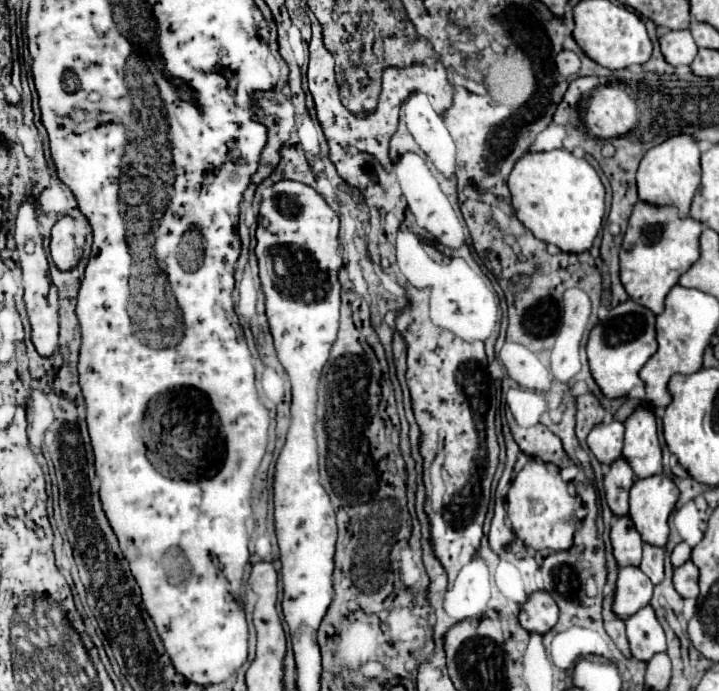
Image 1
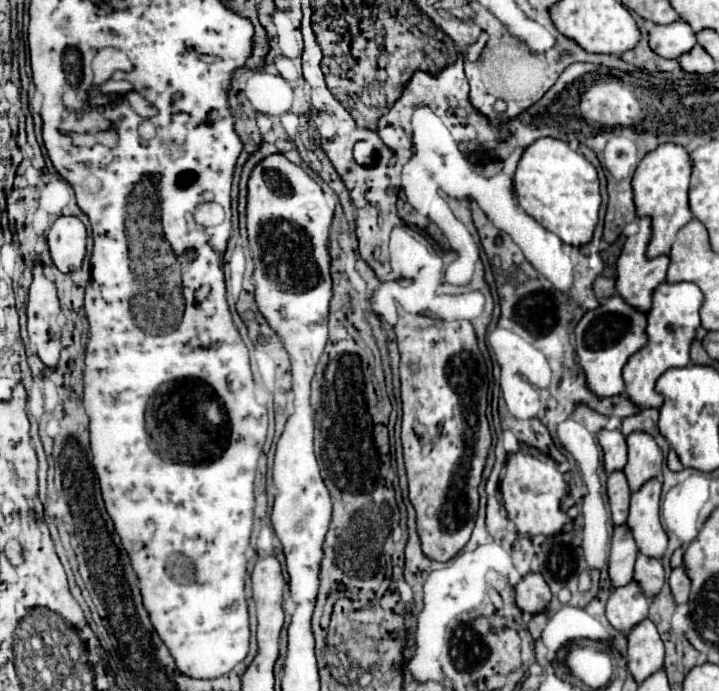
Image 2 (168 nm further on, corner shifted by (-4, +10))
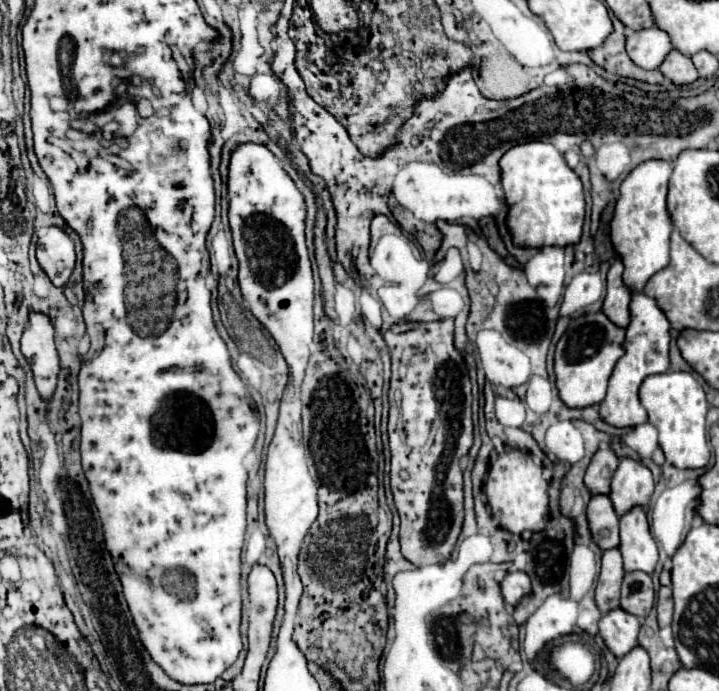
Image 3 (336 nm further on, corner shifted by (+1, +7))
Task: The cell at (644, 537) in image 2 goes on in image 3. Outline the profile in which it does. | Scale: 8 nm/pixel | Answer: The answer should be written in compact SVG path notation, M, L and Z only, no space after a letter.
M642 508L630 510L620 518L620 546L624 572L642 570L652 574L658 562L658 548L648 528L648 518Z

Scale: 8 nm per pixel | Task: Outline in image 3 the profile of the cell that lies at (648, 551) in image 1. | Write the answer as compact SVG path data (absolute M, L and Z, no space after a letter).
M630 572L622 580L622 600L620 608L634 614L638 620L646 618L654 604L652 578L646 572Z

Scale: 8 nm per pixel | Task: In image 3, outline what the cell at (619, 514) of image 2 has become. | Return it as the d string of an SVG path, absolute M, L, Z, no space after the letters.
M594 496L586 510L588 528L592 532L592 540L600 550L610 550L618 546L618 516L612 508L608 496Z

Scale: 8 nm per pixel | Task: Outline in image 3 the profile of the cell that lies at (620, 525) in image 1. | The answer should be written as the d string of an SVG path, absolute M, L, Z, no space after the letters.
M618 548L606 550L602 554L602 570L596 584L596 606L602 614L618 608L622 578L624 578L624 568Z

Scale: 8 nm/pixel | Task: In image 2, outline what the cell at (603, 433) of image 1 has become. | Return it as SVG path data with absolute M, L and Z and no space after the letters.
M601 429L597 433L597 437L599 437L599 443L603 447L607 473L623 469L627 463L627 443L625 443L623 433L619 429L613 429L613 431Z

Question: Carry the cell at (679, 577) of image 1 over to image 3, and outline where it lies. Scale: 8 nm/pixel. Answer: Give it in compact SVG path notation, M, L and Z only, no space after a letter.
M662 586L660 592L658 592L658 606L656 606L656 610L658 610L658 626L660 628L664 628L664 626L668 626L672 622L672 608L674 608L672 592L670 592L670 588Z

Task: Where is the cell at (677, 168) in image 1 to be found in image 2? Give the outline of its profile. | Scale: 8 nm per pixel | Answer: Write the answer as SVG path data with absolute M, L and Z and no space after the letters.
M663 143L641 159L641 163L633 175L633 189L635 189L637 215L639 217L647 215L653 219L653 237L651 237L651 245L647 249L649 257L669 253L677 231L693 219L691 209L689 209L691 173L693 173L693 159L691 159L689 151L677 143Z

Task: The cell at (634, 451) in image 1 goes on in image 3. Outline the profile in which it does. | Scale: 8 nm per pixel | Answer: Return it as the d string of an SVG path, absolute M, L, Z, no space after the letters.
M622 458L618 470L612 476L610 486L610 500L616 514L624 516L634 506L644 506L646 510L652 492L654 492L652 472L638 460Z

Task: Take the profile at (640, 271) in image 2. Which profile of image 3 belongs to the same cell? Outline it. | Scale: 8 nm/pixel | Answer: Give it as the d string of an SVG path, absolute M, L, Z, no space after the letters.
M616 258L608 270L608 290L606 290L606 298L602 304L602 312L608 316L608 320L620 328L626 328L630 322L630 298L632 292L626 288L626 284L622 282L622 262L620 258Z

